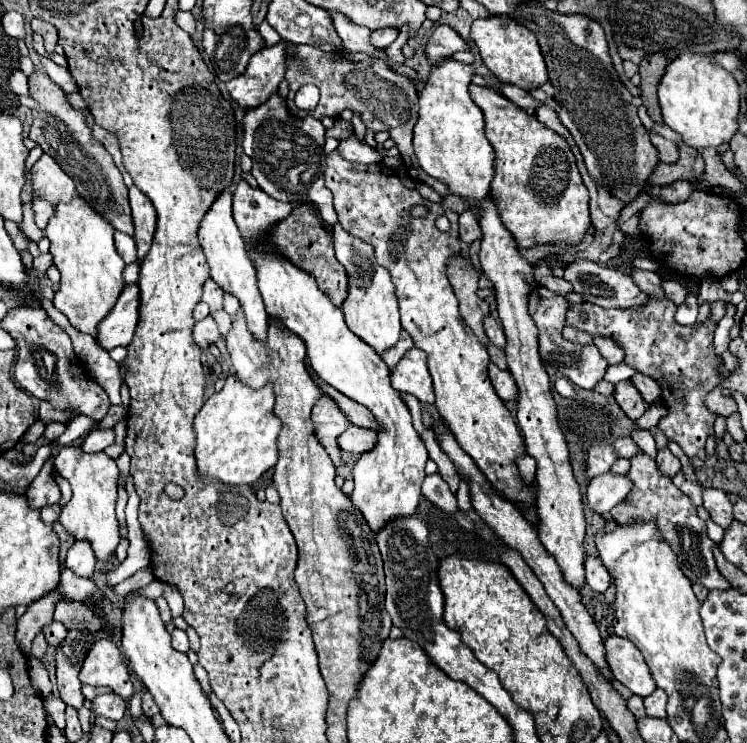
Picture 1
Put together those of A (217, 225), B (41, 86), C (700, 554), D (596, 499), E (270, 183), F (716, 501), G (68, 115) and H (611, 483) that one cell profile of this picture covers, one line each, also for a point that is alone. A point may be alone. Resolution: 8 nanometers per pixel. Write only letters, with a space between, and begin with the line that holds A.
A
B G
C
D H
E
F

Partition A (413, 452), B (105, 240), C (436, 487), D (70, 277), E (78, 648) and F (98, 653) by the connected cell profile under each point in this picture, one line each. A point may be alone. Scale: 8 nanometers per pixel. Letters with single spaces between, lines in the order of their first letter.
A
B D
C
E
F

